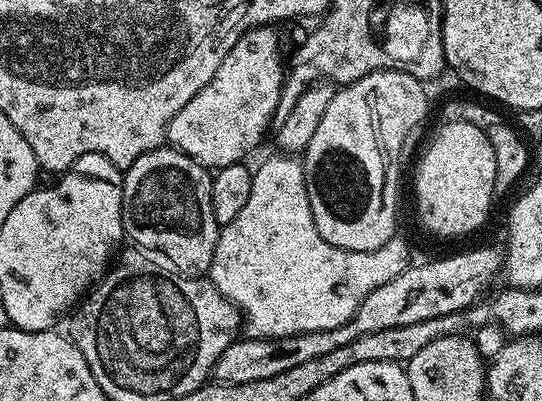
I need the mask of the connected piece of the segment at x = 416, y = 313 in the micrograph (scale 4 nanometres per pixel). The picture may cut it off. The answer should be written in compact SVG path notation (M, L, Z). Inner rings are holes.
M475 248L472 252L455 252L452 256L443 256L440 260L431 260L428 264L412 263L397 278L385 282L385 286L377 286L357 306L354 316L346 320L341 326L333 330L317 330L316 332L306 332L305 334L293 334L285 338L237 338L217 358L214 379L220 384L240 384L241 382L261 382L261 378L273 378L276 374L285 374L285 370L293 370L293 366L301 366L313 358L321 358L325 354L330 354L333 350L338 350L340 346L349 346L353 338L361 338L365 334L377 334L377 330L393 330L393 326L409 326L413 322L425 322L429 318L441 318L445 314L454 312L466 312L480 299L479 296L491 283L495 276L500 275L503 266L504 253L495 248Z

